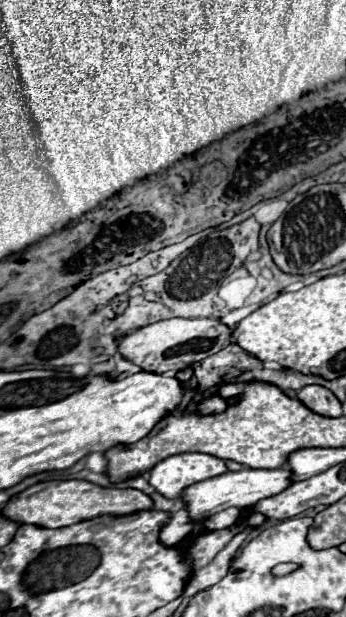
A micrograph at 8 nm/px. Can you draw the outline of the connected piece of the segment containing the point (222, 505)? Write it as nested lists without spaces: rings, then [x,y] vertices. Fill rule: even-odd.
[[[243,468],[239,472],[225,472],[221,476],[203,480],[199,484],[191,484],[183,490],[181,498],[185,502],[185,510],[189,512],[191,522],[203,522],[207,516],[221,512],[229,506],[237,508],[253,508],[259,500],[275,496],[283,492],[291,484],[289,470],[287,468],[275,468],[275,470],[255,470],[255,468]]]

